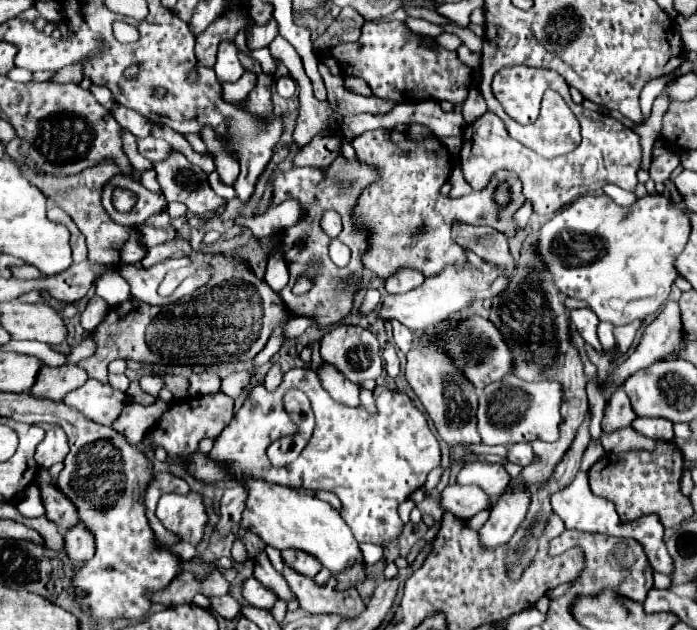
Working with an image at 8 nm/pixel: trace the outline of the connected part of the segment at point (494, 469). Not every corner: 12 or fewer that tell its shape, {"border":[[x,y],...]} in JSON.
{"border":[[461,464],[457,484],[479,486],[491,498],[509,484],[501,464]]}

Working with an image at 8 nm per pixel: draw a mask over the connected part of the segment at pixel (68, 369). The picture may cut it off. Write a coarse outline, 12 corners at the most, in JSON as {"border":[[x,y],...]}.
{"border":[[45,366],[29,394],[63,402],[89,378],[79,366]]}

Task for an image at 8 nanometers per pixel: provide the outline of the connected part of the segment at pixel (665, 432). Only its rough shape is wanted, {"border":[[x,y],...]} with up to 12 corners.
{"border":[[635,418],[631,428],[653,440],[673,440],[673,422]]}

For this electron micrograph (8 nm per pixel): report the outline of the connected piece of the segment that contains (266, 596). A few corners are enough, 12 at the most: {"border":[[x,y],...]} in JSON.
{"border":[[253,576],[243,582],[243,598],[271,610],[277,596]]}

